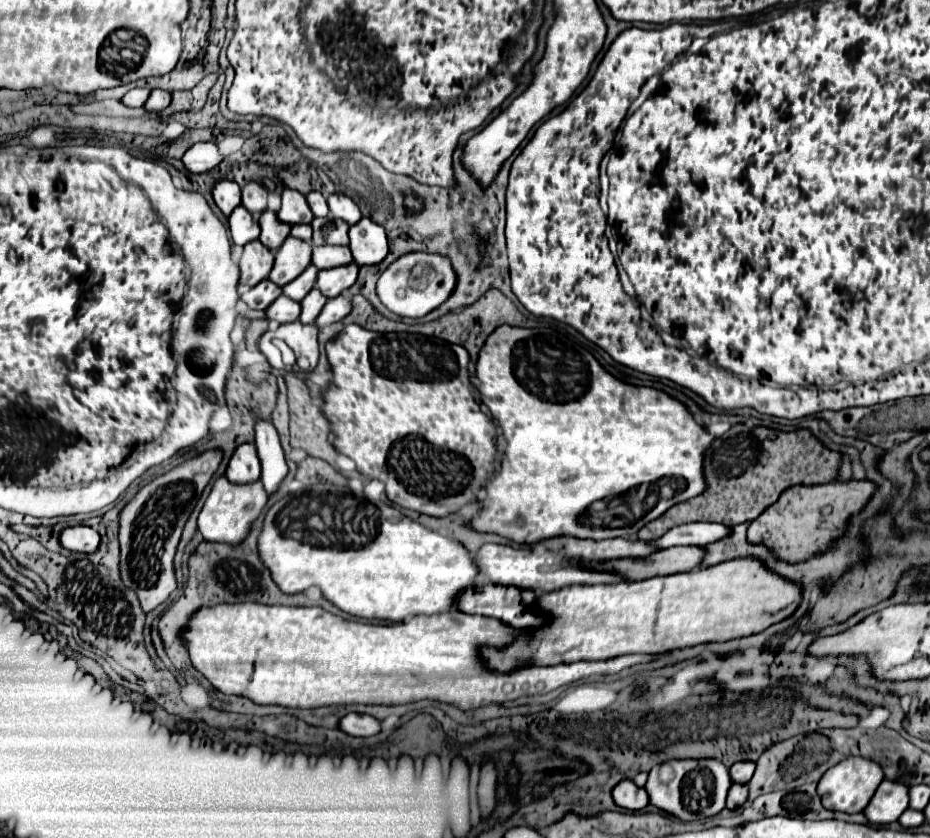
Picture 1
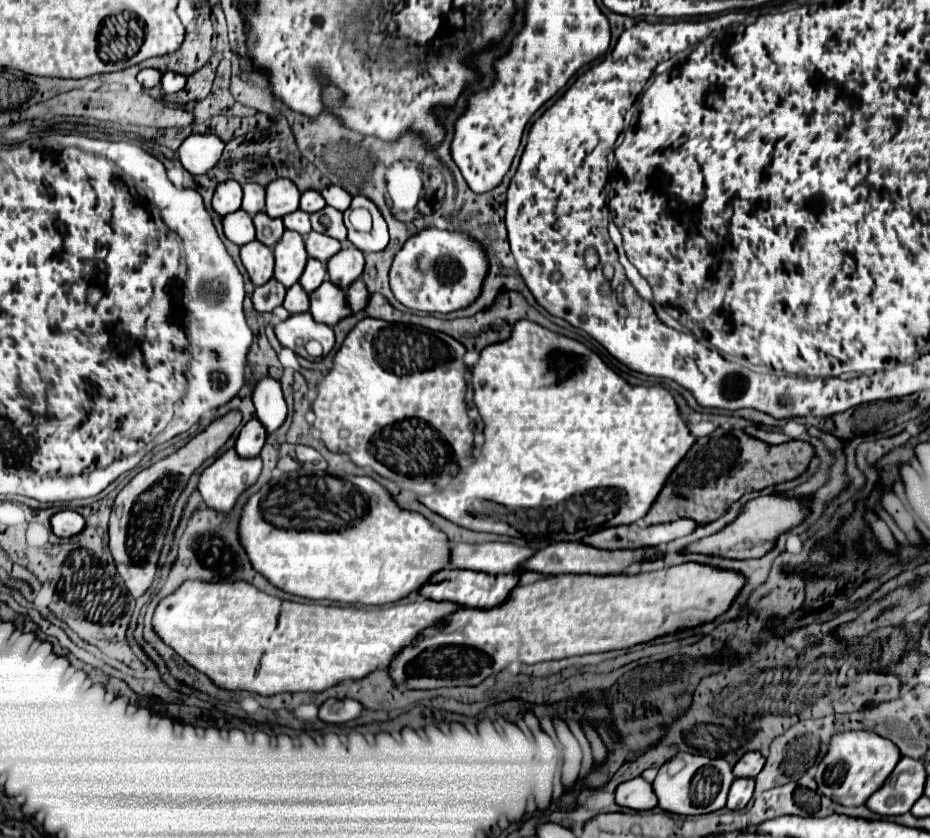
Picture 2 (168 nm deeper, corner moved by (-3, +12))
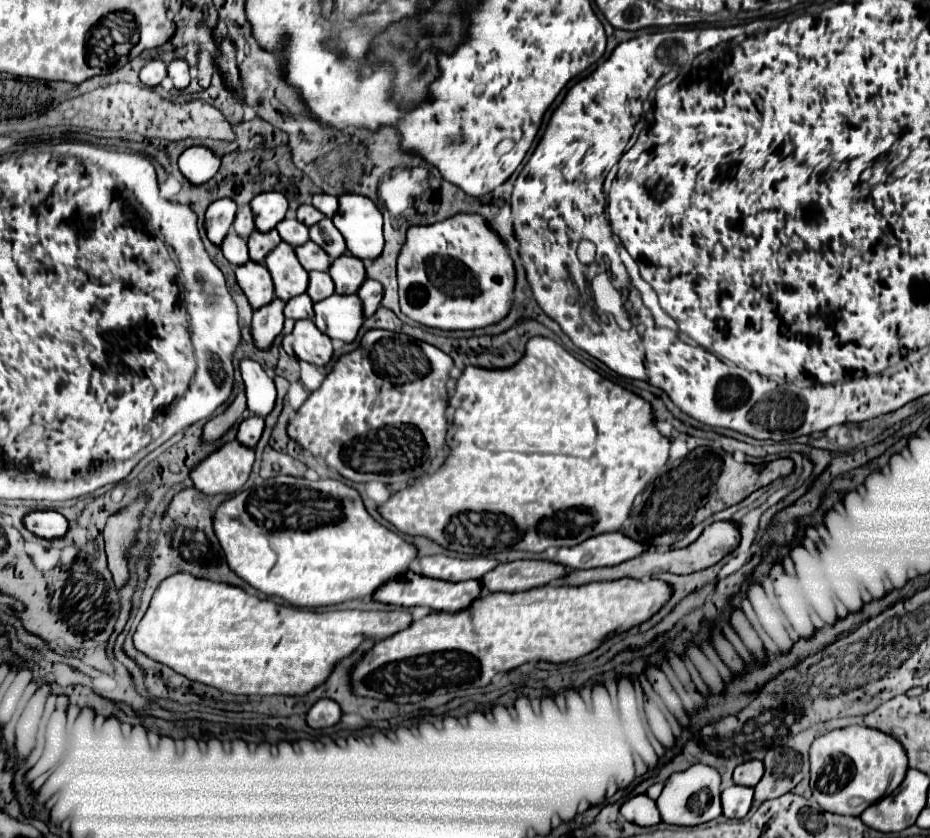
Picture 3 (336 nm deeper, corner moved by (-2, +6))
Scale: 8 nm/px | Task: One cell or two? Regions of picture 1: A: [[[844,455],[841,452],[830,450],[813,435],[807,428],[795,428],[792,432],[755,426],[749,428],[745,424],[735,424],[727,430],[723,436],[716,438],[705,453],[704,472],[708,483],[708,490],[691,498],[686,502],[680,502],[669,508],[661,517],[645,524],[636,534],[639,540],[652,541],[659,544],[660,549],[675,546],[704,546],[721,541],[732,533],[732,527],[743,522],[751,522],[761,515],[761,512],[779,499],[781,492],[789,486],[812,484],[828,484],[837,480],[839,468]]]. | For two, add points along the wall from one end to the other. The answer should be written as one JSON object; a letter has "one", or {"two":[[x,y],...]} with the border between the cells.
{"A":{"two":[[731,527],[719,521],[688,521],[674,525],[653,541]]}}

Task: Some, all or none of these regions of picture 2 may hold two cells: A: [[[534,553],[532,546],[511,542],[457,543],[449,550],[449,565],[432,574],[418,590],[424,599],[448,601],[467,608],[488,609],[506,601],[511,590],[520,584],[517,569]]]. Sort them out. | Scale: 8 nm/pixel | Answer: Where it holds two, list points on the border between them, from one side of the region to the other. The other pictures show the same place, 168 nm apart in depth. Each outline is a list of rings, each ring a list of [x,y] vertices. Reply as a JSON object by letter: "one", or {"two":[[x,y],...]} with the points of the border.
{"A":{"two":[[449,567],[492,574],[516,574]]}}

